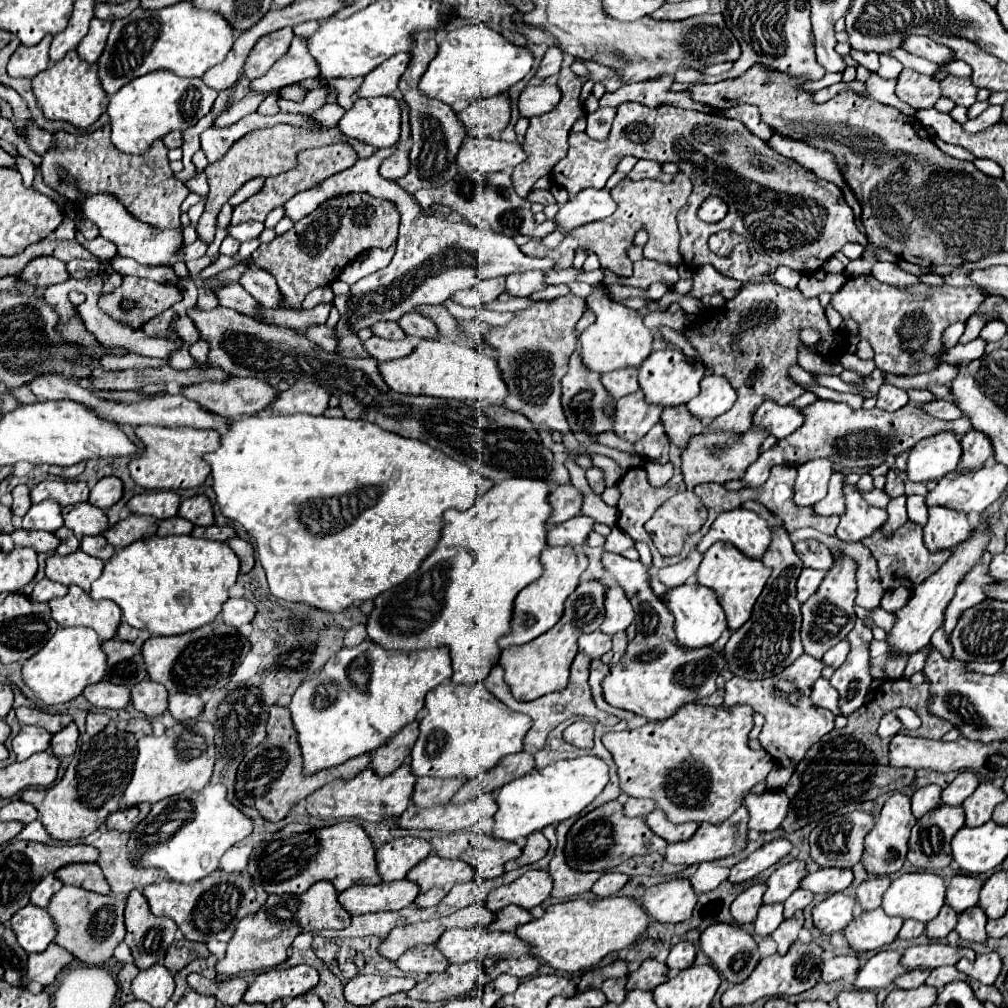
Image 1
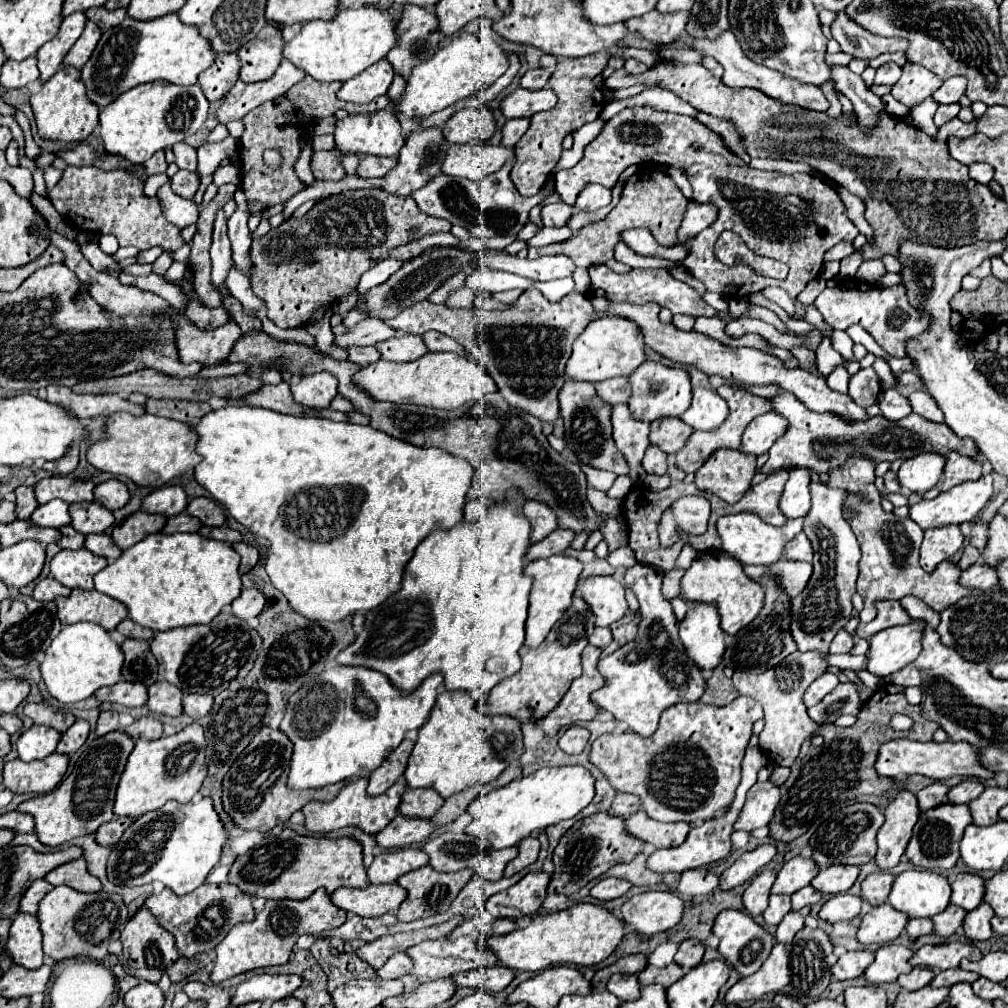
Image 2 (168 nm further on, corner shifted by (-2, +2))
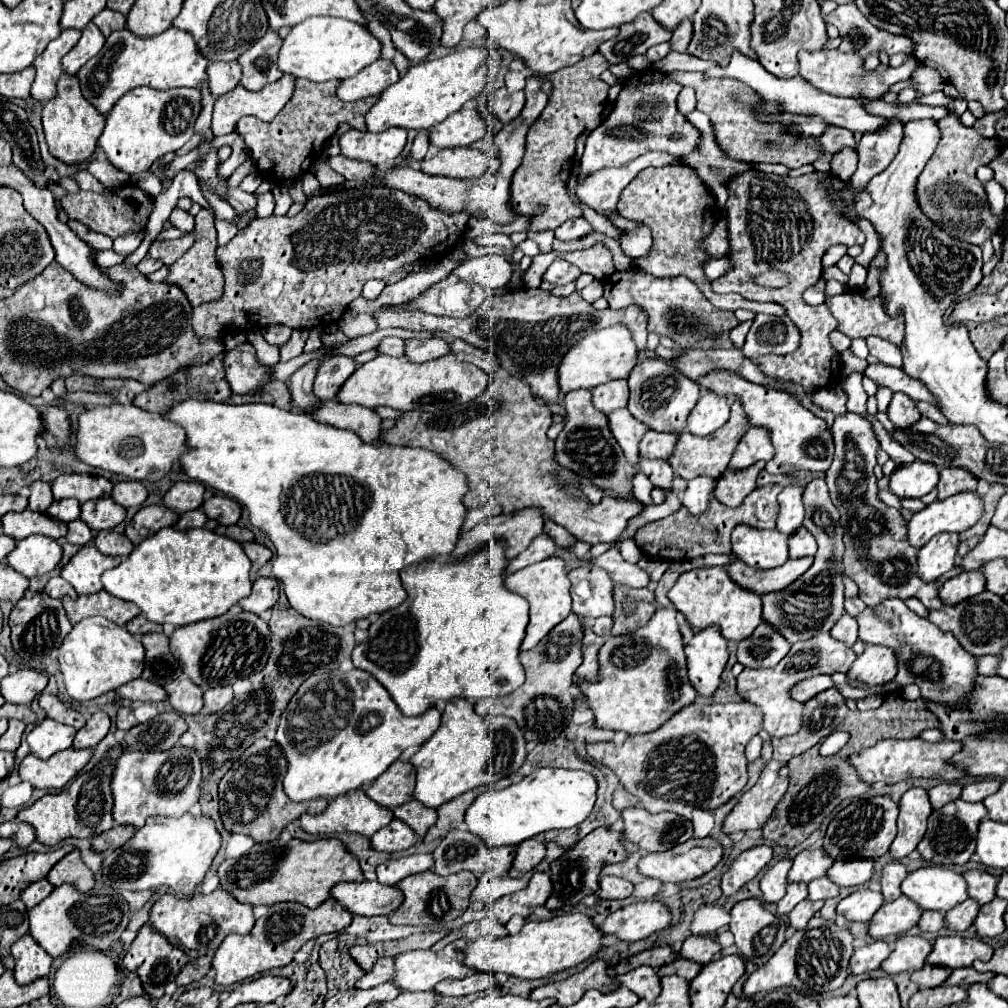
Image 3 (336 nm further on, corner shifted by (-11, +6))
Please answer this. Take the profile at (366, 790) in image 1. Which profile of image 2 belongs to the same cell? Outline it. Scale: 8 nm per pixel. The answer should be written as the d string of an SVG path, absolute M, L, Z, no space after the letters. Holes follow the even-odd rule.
M365 777L353 779L343 787L343 791L333 801L325 801L325 803L311 801L311 803L307 803L301 809L305 813L305 827L313 833L329 833L329 831L335 831L335 829L341 829L347 825L359 825L367 833L379 833L381 829L385 829L385 825L389 825L397 817L399 801L401 801L401 795L405 789L407 789L405 777L399 777L397 783L391 785L385 793L371 797L367 793L367 779Z

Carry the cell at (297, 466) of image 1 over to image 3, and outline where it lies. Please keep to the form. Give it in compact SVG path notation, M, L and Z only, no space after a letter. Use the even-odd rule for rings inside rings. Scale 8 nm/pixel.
M186 399L168 409L164 413L166 419L172 419L186 431L186 447L188 451L180 455L180 465L184 473L192 481L202 481L238 503L242 503L248 513L250 513L250 523L258 529L262 529L270 541L276 547L276 557L272 559L272 573L278 581L286 585L286 597L300 615L306 619L316 619L330 623L334 627L344 627L348 623L354 623L362 617L368 617L372 613L384 613L396 605L400 605L406 597L402 581L400 581L400 571L410 567L410 565L420 565L424 561L432 561L436 557L450 555L452 549L456 547L460 527L464 523L464 513L466 507L462 505L462 497L468 491L468 485L464 483L464 475L456 473L454 467L448 465L448 461L440 461L436 453L424 453L424 449L400 449L392 447L388 443L382 445L368 445L356 437L356 433L348 433L342 429L332 429L330 425L318 423L308 415L292 413L278 409L276 405L264 405L264 403L248 403L248 405L230 405L230 403L218 403L218 401L200 401L200 399Z

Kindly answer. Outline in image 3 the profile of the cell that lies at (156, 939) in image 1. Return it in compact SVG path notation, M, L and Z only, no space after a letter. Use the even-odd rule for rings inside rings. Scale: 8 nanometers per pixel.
M144 925L138 933L138 937L134 939L130 951L124 955L122 965L128 971L134 971L144 987L144 993L150 999L160 999L164 995L164 987L176 979L176 975L180 973L180 969L188 963L188 955L180 953L180 949L176 949L174 945L168 945L168 941L164 941L164 937L156 937L156 933L152 933L150 925Z

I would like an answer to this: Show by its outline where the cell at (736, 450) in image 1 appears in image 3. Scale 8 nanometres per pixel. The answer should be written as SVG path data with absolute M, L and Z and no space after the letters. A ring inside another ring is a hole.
M758 461L756 465L750 465L740 473L724 473L718 479L714 497L728 507L738 507L744 501L744 497L756 489L756 479L758 473L764 469L764 465L766 463Z

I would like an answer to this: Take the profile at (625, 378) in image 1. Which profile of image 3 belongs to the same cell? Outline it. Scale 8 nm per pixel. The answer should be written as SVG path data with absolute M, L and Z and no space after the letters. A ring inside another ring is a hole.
M624 379L608 381L592 389L592 405L606 415L626 407L626 403L628 403L628 385Z

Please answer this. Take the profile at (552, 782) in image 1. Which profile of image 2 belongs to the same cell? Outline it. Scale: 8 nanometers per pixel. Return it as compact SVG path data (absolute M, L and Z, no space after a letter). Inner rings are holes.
M581 765L569 767L543 767L533 775L511 781L505 787L477 797L467 808L472 821L467 833L491 843L495 849L517 845L533 831L547 829L559 821L575 817L583 807L591 803L595 795L595 777Z

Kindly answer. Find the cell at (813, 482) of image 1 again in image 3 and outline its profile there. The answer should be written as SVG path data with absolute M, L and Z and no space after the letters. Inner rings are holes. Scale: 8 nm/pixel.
M786 487L778 495L778 519L776 519L776 529L780 533L794 533L804 519L804 505L802 505L802 489L800 487Z

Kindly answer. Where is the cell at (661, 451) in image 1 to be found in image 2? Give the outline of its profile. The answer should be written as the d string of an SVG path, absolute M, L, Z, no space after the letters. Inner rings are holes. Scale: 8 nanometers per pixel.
M649 445L641 465L643 465L643 469L647 473L663 475L663 473L667 473L667 453L663 453L657 445Z

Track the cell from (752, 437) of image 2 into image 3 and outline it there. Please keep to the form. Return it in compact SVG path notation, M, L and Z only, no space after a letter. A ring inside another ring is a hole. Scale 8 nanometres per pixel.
M748 429L732 453L728 471L742 471L754 465L756 461L770 461L772 457L774 449L764 429Z

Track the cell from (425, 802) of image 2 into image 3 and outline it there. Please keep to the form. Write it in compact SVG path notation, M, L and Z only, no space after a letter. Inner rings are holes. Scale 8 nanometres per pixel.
M412 799L406 805L400 805L392 811L396 819L404 821L420 839L426 835L426 831L436 823L436 809L424 809L420 801Z

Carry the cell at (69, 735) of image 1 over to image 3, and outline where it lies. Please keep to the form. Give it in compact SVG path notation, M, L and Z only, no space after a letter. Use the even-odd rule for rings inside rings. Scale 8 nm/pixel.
M96 711L90 715L86 725L76 733L74 737L74 747L76 749L86 749L86 747L96 747L110 731L110 717L104 711Z

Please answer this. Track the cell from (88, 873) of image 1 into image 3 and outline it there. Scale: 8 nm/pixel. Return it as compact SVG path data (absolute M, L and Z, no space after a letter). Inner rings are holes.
M78 851L68 853L64 859L60 859L54 869L46 877L54 887L60 887L64 883L70 883L78 893L86 893L94 887L94 873L84 865Z

